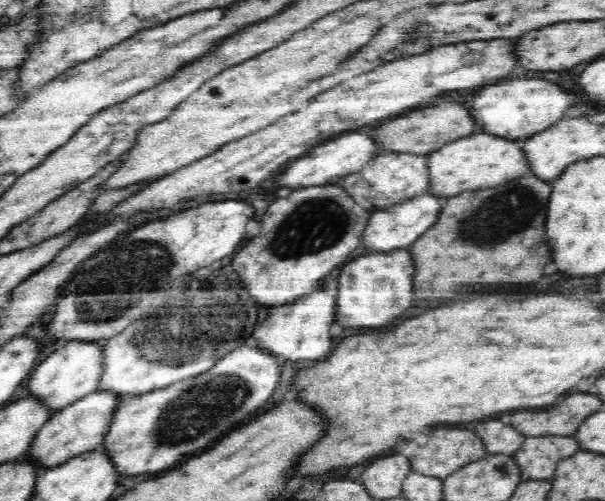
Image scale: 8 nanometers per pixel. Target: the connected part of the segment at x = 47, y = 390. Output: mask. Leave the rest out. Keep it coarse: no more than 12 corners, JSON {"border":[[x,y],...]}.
{"border":[[103,341],[61,342],[25,382],[53,412],[99,390]]}

